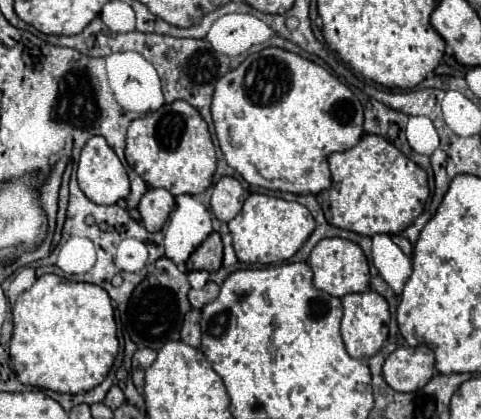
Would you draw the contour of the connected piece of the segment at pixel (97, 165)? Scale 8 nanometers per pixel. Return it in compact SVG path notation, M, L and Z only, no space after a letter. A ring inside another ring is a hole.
M93 136L81 150L77 182L83 194L95 204L115 204L129 196L127 172L101 136Z

